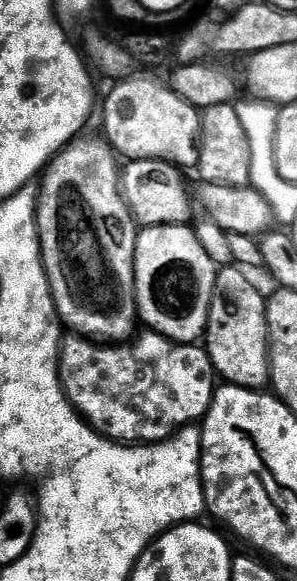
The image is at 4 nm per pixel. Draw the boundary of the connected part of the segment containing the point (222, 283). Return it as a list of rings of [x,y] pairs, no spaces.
[[[231,264],[219,269],[218,279],[214,285],[214,295],[210,301],[210,311],[204,331],[204,345],[214,365],[215,375],[223,383],[231,386],[243,386],[245,390],[265,391],[271,385],[270,381],[270,333],[266,319],[267,295],[261,294],[252,283],[246,279],[247,271]]]

